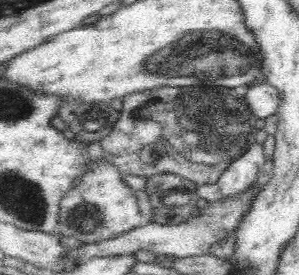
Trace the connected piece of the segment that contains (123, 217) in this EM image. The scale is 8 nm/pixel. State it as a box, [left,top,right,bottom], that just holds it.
[57,158,143,244]

